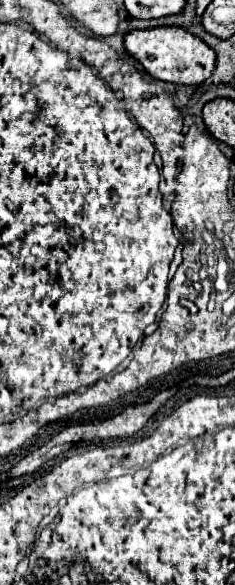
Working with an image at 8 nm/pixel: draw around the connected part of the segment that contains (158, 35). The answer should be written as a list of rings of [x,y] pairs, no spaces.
[[[158,25],[152,29],[132,29],[124,35],[124,49],[134,57],[148,75],[160,81],[180,83],[180,85],[200,85],[214,71],[216,55],[214,51],[190,31],[176,25]]]

